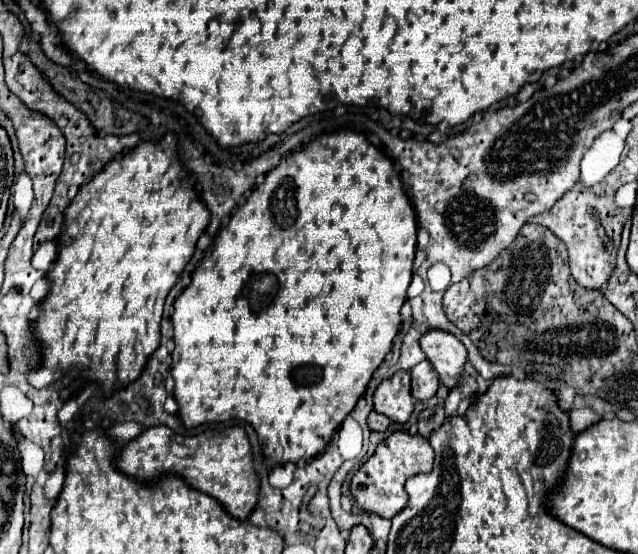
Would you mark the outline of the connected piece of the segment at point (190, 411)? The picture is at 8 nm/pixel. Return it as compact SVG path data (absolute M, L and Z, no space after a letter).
M349 129L332 133L324 133L316 136L315 139L313 139L307 147L303 147L301 151L295 151L295 153L291 153L291 155L283 157L283 159L281 159L281 163L279 163L273 171L269 171L269 173L267 173L265 181L263 181L257 189L253 189L253 193L247 197L247 201L245 201L243 205L239 205L239 207L237 207L237 211L235 211L235 213L231 215L231 219L229 219L229 225L225 225L225 227L217 233L217 237L215 237L213 245L207 249L205 257L201 259L199 267L195 269L195 273L193 273L193 277L191 277L189 287L187 287L187 289L177 297L177 301L175 301L175 311L173 311L173 317L171 317L171 321L173 321L173 329L175 329L175 335L173 335L175 349L173 349L173 353L171 353L171 355L173 355L171 375L173 375L173 381L175 381L173 397L175 397L175 399L177 399L177 403L179 403L179 415L181 415L183 423L185 423L185 427L197 427L197 425L201 425L201 423L213 423L213 421L225 421L225 419L237 417L237 419L243 419L243 421L247 421L247 423L251 423L251 425L255 427L255 431L257 431L257 435L259 435L259 439L261 439L261 445L263 445L263 453L265 453L265 457L269 457L275 465L277 465L277 463L287 463L287 461L297 463L299 459L313 459L315 455L319 455L319 453L327 447L327 443L331 441L333 431L343 423L343 419L353 411L353 407L355 407L357 399L365 393L367 383L369 383L369 379L371 379L373 371L381 365L381 361L385 359L385 355L391 351L393 337L397 335L397 331L399 331L399 323L401 323L401 315L399 315L399 311L401 311L401 305L405 303L407 287L409 287L411 277L413 277L415 251L417 251L417 215L415 215L413 205L411 205L411 201L409 201L409 197L407 197L407 193L405 193L405 189L403 189L403 181L401 181L399 169L395 167L395 163L393 163L393 159L391 159L389 155L385 155L381 149L377 149L377 147L369 141L366 134Z

